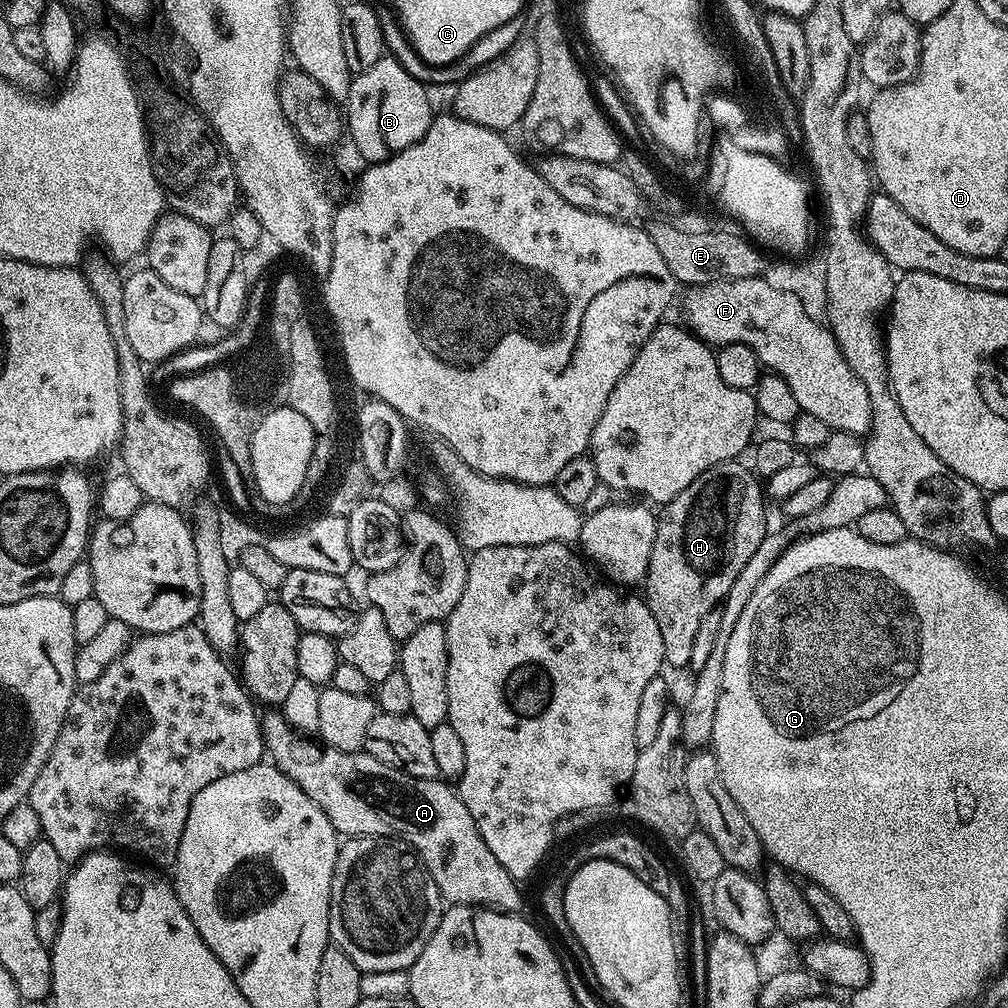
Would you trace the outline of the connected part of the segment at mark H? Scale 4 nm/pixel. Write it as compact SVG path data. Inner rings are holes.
M740 462L714 466L690 482L690 486L675 496L671 504L659 509L654 550L650 550L650 566L643 585L643 595L649 610L654 614L654 622L658 622L658 630L662 630L664 663L669 669L689 667L694 638L702 622L726 600L734 580L769 531L770 526L764 521L765 489L749 469L748 472Z

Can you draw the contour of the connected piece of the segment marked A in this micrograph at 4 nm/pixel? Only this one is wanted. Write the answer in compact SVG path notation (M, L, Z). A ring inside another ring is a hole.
M283 711L265 712L268 713L263 713L262 716L264 747L271 763L280 768L282 774L291 778L323 810L326 818L330 818L330 822L336 827L337 833L348 838L353 836L399 838L418 853L424 867L434 878L441 896L449 905L484 906L489 902L496 902L492 900L519 898L521 885L508 873L506 866L502 866L502 862L494 858L470 810L466 810L466 802L462 802L459 791L451 783L440 778L423 780L420 777L412 777L402 769L372 757L365 750L358 752L343 752L337 748L325 750L315 739L312 741L307 735L297 732L285 718Z

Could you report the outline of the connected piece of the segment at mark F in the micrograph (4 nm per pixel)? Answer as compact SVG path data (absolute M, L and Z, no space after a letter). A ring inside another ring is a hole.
M755 276L754 278L719 280L718 282L710 282L709 284L697 284L689 287L687 292L688 297L684 300L684 316L688 319L686 321L687 327L695 335L699 336L705 344L709 346L723 346L725 344L745 344L746 346L750 346L750 350L755 354L761 365L765 369L771 370L775 375L780 376L790 386L790 391L794 393L794 398L798 398L800 411L809 412L816 415L817 418L822 418L822 422L826 422L826 426L830 426L833 432L849 432L861 438L867 437L868 432L872 429L872 411L870 410L870 394L866 394L866 386L862 386L862 378L858 378L858 374L854 374L854 370L850 370L850 366L846 362L846 358L834 338L831 327L815 321L814 318L810 318L809 314L806 314L806 310L803 309L802 302L794 294L771 287L769 283L762 280L759 276Z

